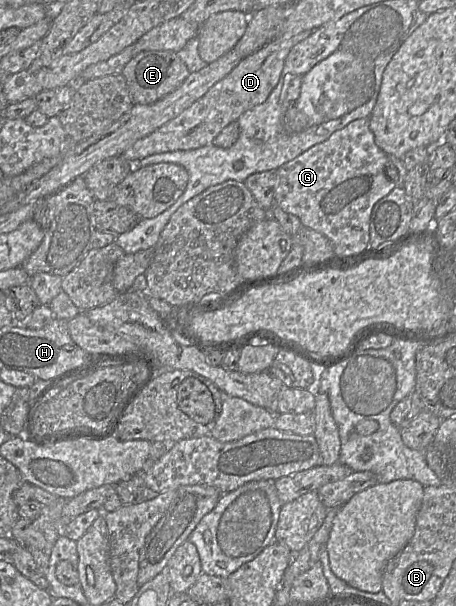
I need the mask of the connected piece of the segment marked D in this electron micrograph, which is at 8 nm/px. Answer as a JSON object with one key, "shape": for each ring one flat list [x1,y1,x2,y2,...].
{"shape":[[303,31,292,36,274,38,244,58,227,76,214,84,205,95,190,107,151,134,136,141,121,156,131,163,136,163,150,155,178,150,193,150,212,144,214,138,227,125,237,121,244,112,263,103,268,98,279,82,290,50,311,33,312,31]]}

